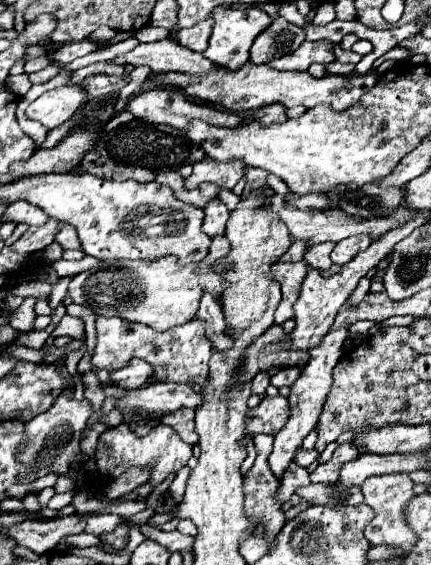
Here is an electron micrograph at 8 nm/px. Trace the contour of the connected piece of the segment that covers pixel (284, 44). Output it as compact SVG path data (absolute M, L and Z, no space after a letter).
M276 18L270 28L266 28L250 48L250 62L252 64L268 64L274 58L286 56L294 52L306 40L306 32L286 22L284 18Z

